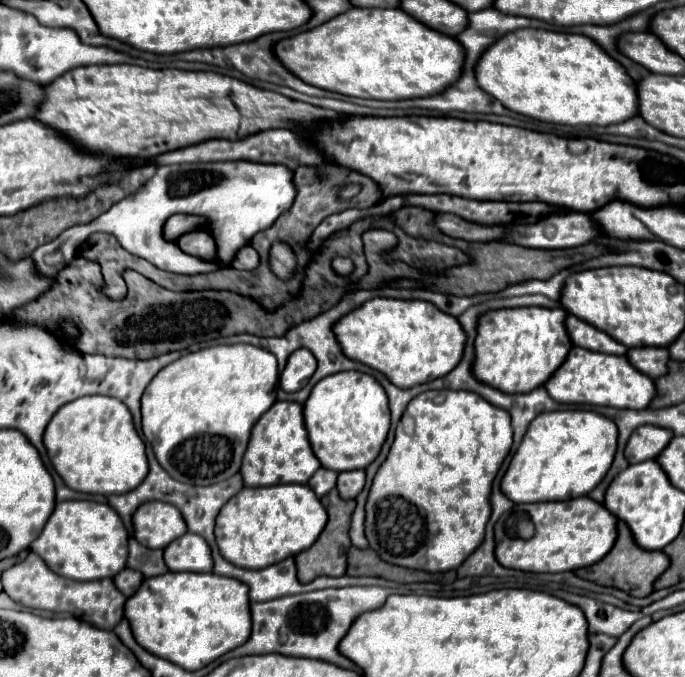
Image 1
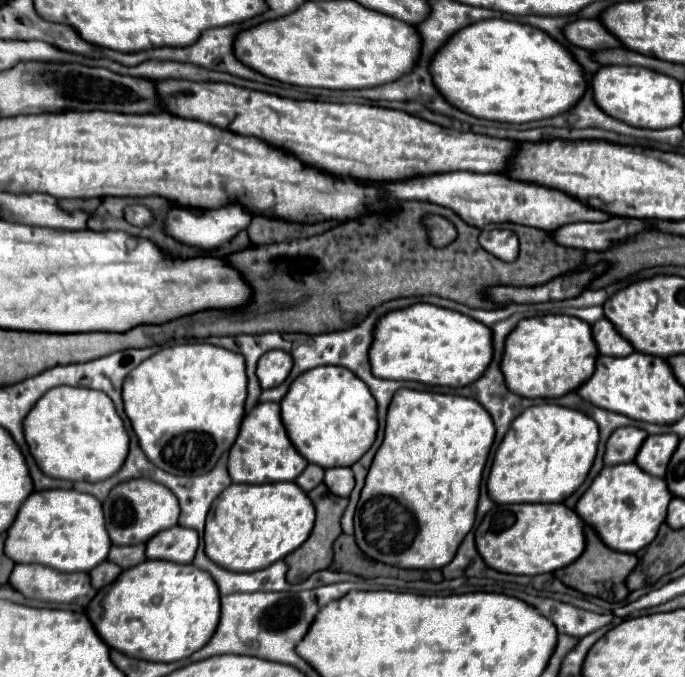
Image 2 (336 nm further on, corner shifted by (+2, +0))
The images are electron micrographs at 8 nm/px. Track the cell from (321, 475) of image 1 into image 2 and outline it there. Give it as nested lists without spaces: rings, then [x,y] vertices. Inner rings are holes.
[[[308,464],[306,470],[294,480],[304,492],[310,492],[312,488],[316,488],[322,482],[324,476],[324,468],[320,468],[318,464]]]

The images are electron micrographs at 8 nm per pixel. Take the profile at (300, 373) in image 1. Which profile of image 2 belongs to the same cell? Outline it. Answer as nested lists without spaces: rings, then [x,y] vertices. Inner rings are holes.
[[[266,352],[266,356],[262,356],[258,360],[256,366],[256,376],[260,380],[262,388],[274,388],[278,384],[282,384],[288,374],[290,374],[290,356],[286,356],[286,352]]]

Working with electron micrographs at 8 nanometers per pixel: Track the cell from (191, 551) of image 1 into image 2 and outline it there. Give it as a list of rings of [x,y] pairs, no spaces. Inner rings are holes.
[[[174,526],[154,534],[146,542],[146,556],[156,560],[170,560],[180,564],[190,564],[198,548],[198,532],[192,528]]]

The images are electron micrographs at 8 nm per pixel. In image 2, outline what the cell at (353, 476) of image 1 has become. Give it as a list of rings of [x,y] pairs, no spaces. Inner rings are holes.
[[[328,468],[324,474],[324,484],[336,496],[350,496],[354,488],[354,474],[350,468]]]

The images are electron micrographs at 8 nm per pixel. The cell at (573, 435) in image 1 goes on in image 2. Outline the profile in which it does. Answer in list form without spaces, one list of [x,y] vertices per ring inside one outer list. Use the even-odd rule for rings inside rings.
[[[558,404],[526,408],[500,442],[488,476],[488,496],[496,504],[564,502],[588,476],[598,448],[598,424],[586,414]]]

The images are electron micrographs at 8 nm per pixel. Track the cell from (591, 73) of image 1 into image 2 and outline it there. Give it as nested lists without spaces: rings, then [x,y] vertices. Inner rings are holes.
[[[502,18],[460,28],[430,60],[430,76],[446,102],[496,122],[532,122],[572,108],[586,90],[580,64],[546,32]]]

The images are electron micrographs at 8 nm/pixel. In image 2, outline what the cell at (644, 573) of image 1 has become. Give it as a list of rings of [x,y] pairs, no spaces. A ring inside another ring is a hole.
[[[584,526],[584,536],[586,536],[586,550],[582,552],[582,556],[578,560],[574,560],[574,564],[554,572],[554,576],[558,576],[566,586],[588,594],[588,596],[598,596],[602,600],[608,602],[622,602],[628,596],[628,588],[626,588],[626,576],[636,568],[638,560],[634,554],[624,554],[624,552],[616,552],[610,550],[594,532],[594,528]]]

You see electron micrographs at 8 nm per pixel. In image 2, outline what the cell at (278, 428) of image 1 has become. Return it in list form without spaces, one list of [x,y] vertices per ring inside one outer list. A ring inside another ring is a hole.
[[[260,402],[248,412],[242,420],[240,434],[230,448],[228,454],[228,472],[232,482],[246,482],[246,484],[262,484],[262,482],[290,482],[302,474],[306,468],[306,460],[298,456],[296,448],[290,444],[282,418],[280,406],[276,402]]]

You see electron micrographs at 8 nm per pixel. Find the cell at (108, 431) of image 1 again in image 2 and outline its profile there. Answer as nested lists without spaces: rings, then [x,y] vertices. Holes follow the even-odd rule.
[[[58,386],[46,392],[24,420],[24,438],[38,468],[60,480],[106,480],[114,476],[128,452],[128,434],[112,400],[100,390]]]

